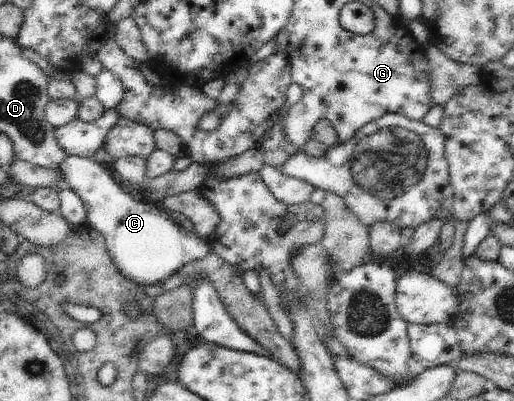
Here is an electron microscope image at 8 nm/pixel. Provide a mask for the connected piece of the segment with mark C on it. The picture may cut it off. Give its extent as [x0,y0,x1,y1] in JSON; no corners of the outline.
[57,156,212,286]

